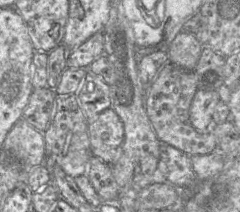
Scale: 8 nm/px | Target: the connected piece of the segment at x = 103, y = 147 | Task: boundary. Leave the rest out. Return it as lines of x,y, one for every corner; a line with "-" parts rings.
111,108
89,120
89,138
92,155
109,165
115,164
122,152
124,125

